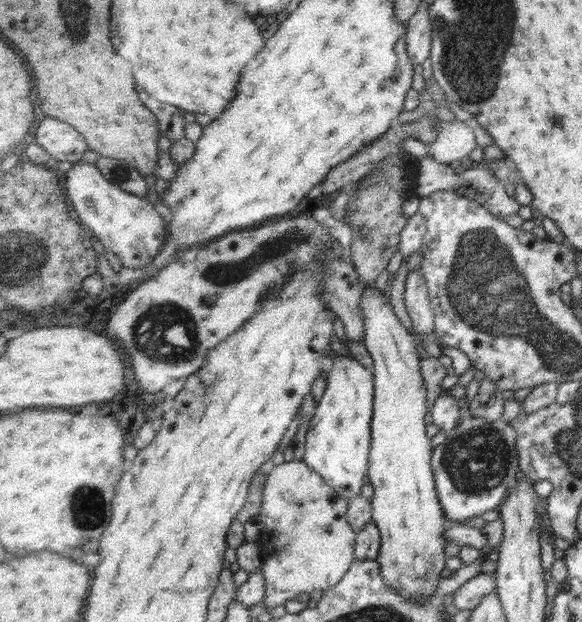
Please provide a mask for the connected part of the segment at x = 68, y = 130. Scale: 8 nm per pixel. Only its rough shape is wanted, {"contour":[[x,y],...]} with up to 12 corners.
{"contour":[[46,116],[34,141],[57,161],[74,164],[89,150],[73,125]]}

